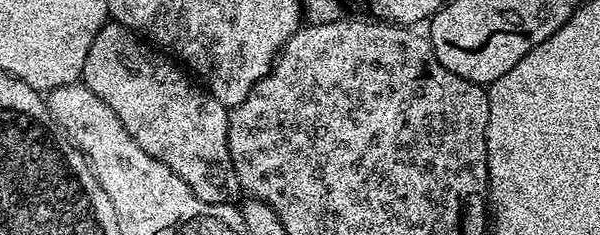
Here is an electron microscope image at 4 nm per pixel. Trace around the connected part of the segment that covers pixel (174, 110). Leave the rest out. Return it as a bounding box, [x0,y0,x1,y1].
[81,21,240,205]

